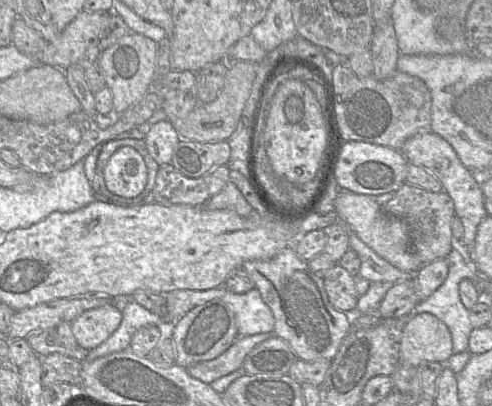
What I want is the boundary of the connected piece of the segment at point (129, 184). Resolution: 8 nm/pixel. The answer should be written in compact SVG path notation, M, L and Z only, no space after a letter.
M130 146L120 147L104 168L107 189L115 195L134 198L142 193L148 178L148 170L141 154Z

